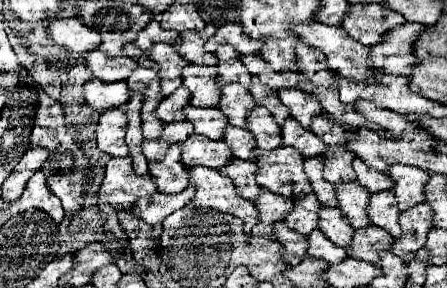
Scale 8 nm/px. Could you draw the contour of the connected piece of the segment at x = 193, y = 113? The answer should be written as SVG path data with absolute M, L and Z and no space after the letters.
M185 108L187 122L195 126L197 134L203 134L211 140L223 140L223 130L227 128L227 116L219 108Z

